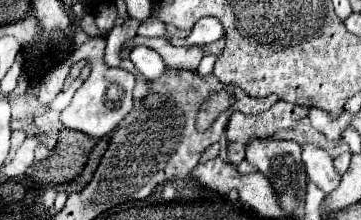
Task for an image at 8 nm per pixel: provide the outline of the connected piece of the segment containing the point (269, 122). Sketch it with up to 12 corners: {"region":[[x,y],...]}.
{"region":[[278,101],[260,115],[232,113],[228,159],[244,161],[252,139],[296,127],[306,107]]}

